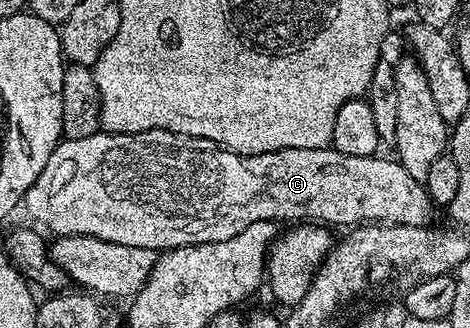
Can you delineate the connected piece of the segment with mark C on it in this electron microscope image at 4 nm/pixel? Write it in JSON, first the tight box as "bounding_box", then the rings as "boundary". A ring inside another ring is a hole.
{"bounding_box":[22,127,434,251],"boundary":[[[153,127],[142,131],[141,133],[105,133],[103,131],[94,135],[86,135],[86,139],[64,139],[57,145],[56,149],[50,155],[50,159],[46,163],[46,167],[42,167],[42,175],[38,175],[38,179],[34,179],[34,183],[26,191],[22,202],[23,208],[28,208],[28,213],[37,221],[37,226],[45,225],[56,237],[93,237],[94,239],[106,239],[110,243],[122,243],[122,247],[146,247],[153,251],[167,251],[169,249],[181,249],[187,245],[201,245],[202,243],[218,243],[222,239],[230,239],[234,235],[238,235],[242,231],[246,231],[246,227],[250,227],[250,223],[262,223],[263,221],[275,221],[283,223],[283,221],[292,221],[290,223],[319,223],[321,226],[335,227],[334,225],[344,225],[343,227],[359,227],[362,225],[371,225],[373,223],[387,223],[389,225],[428,225],[431,222],[434,204],[428,197],[428,192],[424,190],[424,183],[418,179],[414,179],[407,171],[406,167],[400,165],[399,160],[391,159],[387,161],[384,155],[375,157],[363,157],[362,155],[342,155],[337,149],[325,147],[323,149],[303,149],[302,147],[294,147],[293,149],[283,149],[277,153],[263,153],[262,155],[250,155],[249,157],[239,157],[234,151],[223,149],[218,143],[214,143],[210,139],[202,139],[201,137],[191,137],[190,135],[182,135],[181,133],[171,133],[169,129]]]}

